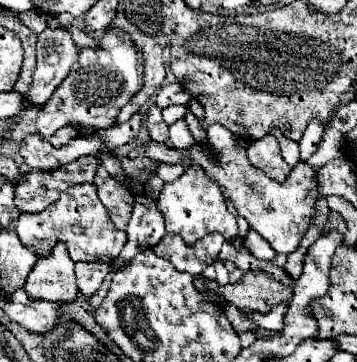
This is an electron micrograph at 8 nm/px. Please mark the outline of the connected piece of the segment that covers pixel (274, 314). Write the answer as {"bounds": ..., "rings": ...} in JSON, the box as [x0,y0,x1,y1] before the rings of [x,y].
{"bounds":[246,304,288,332],"rings":[[[280,304],[274,310],[270,310],[268,314],[246,314],[246,318],[252,320],[260,328],[266,328],[266,330],[272,330],[272,332],[280,332],[286,308],[288,308],[286,304]]]}

